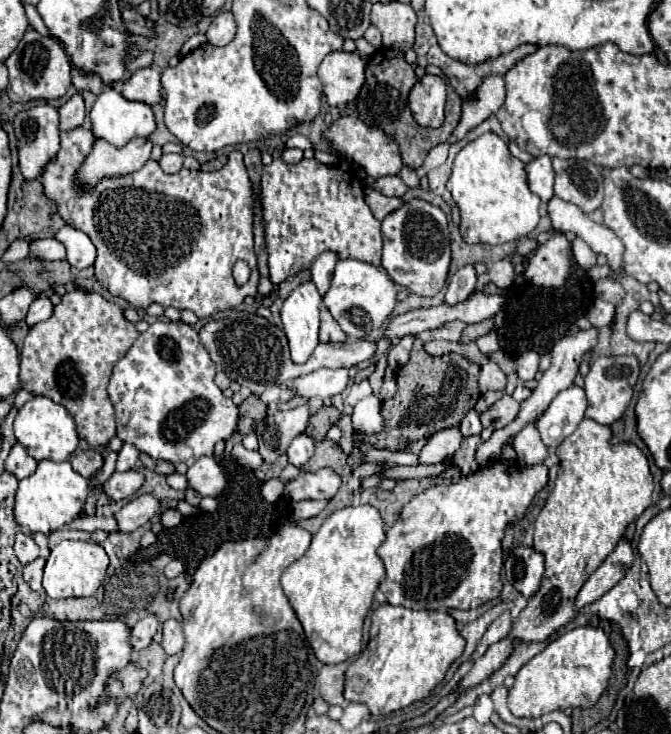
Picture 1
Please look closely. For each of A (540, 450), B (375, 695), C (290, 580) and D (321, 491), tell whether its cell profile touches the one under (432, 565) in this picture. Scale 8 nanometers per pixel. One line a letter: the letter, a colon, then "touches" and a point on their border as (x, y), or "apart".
A: touches (529, 465)
B: touches (417, 609)
C: touches (381, 559)
D: apart

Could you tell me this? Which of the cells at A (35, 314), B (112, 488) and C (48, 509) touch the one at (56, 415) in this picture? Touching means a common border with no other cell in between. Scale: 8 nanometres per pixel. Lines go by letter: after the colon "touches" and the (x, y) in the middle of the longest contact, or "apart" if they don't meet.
A: apart
B: apart
C: touches (52, 460)

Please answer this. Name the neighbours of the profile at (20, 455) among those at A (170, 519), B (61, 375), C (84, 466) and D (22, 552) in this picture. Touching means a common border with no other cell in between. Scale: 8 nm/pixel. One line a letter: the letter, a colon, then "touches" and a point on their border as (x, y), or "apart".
A: apart
B: apart
C: apart
D: apart

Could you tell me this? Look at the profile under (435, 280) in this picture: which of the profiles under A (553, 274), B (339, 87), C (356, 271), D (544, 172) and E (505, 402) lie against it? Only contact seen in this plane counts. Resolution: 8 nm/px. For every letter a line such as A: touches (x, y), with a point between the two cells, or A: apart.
A: apart
B: apart
C: touches (390, 276)
D: apart
E: apart

